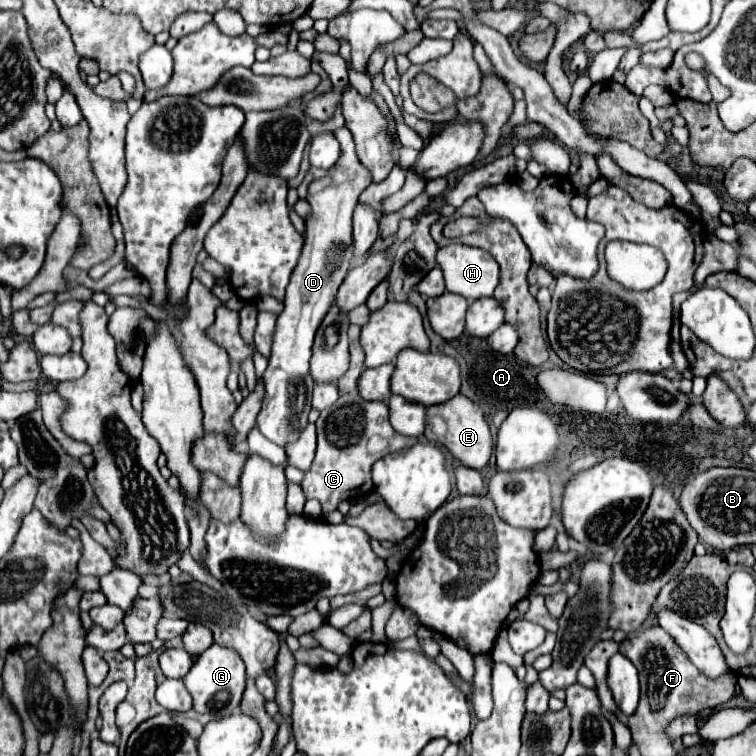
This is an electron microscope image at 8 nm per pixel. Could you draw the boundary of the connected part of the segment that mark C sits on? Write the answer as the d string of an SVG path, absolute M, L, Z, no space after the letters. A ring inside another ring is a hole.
M343 394L339 400L321 410L317 420L317 454L305 472L301 488L305 498L317 498L323 512L335 510L341 500L357 500L373 490L373 480L369 480L371 466L385 454L397 452L401 448L413 446L417 438L401 436L393 430L389 422L389 408L385 402L367 402L359 394ZM375 436L375 448L369 448L369 440Z

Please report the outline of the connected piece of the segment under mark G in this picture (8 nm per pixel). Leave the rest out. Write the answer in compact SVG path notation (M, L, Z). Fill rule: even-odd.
M219 644L209 646L201 656L197 656L193 668L183 678L189 694L193 696L193 710L199 714L211 714L215 718L229 716L233 710L239 708L241 696L245 692L245 680L247 676L241 656L235 650L223 648Z

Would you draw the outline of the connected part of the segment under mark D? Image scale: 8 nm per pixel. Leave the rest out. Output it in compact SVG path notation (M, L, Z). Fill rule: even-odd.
M349 128L335 130L335 138L341 144L341 158L329 170L329 176L315 180L309 186L307 202L311 204L311 218L307 220L305 246L299 258L297 268L293 270L291 282L285 294L285 310L279 314L277 330L273 338L273 350L269 358L269 366L265 372L265 398L263 408L257 416L257 426L265 438L285 446L295 442L299 432L307 424L307 416L311 410L311 392L315 380L309 376L309 356L313 346L313 336L333 306L335 294L353 264L353 240L351 240L351 216L357 206L359 194L371 184L371 174L361 166L355 156L355 144ZM291 398L305 398L303 410L297 412ZM293 418L299 424L293 424Z

